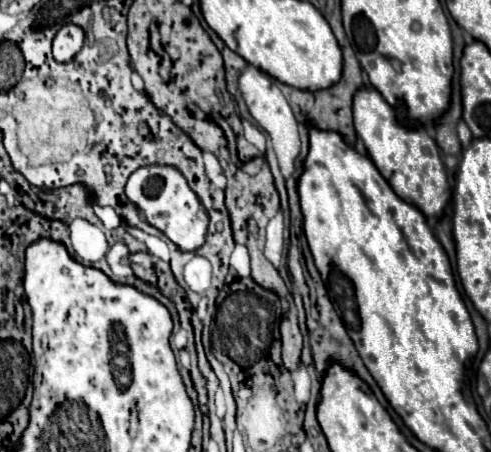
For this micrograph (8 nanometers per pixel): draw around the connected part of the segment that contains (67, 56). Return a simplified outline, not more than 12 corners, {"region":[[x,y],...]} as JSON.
{"region":[[65,26],[53,40],[53,58],[71,62],[83,46],[83,30]]}

